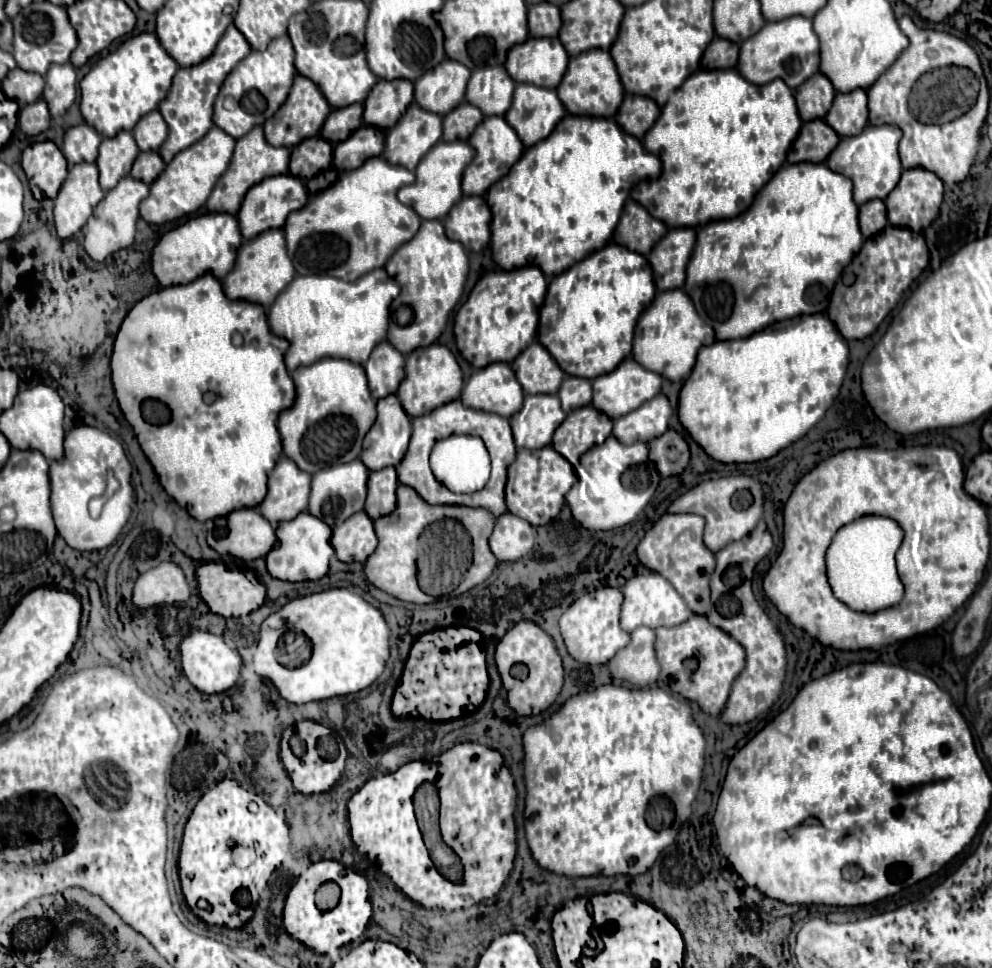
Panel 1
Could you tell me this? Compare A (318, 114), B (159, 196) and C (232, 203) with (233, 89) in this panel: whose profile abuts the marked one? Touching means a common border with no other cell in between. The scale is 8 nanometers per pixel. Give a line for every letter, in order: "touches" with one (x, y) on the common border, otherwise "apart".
A: touches (283, 103)
B: touches (225, 131)
C: touches (249, 131)

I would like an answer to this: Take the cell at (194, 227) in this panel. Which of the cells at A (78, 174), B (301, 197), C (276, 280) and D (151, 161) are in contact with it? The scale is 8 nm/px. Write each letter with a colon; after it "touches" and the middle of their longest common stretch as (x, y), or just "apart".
A: apart
B: touches (239, 227)
C: touches (234, 261)
D: apart

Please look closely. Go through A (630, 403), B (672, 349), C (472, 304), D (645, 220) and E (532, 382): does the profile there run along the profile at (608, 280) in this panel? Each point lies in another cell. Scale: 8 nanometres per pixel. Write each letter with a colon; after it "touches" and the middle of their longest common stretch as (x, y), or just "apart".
A: touches (612, 370)
B: touches (642, 312)
C: touches (539, 309)
D: touches (628, 248)
E: touches (551, 355)

